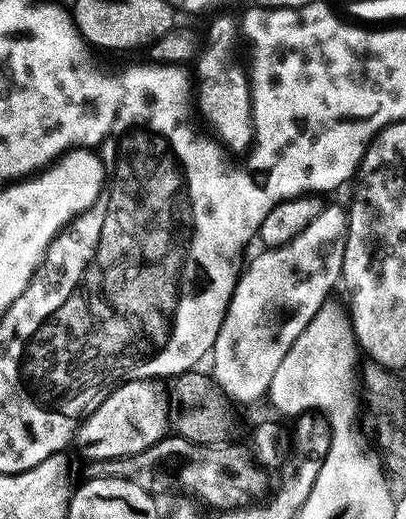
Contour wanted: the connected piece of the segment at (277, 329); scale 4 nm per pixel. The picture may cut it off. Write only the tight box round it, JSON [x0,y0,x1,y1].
[209,205,348,403]

